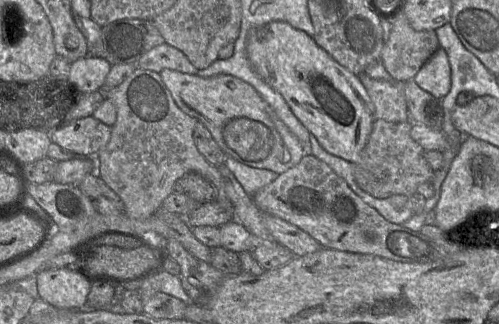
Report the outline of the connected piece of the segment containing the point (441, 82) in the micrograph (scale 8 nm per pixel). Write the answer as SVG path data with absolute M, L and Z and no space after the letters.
M439 47L413 80L435 98L443 99L451 88L451 67L446 51Z

